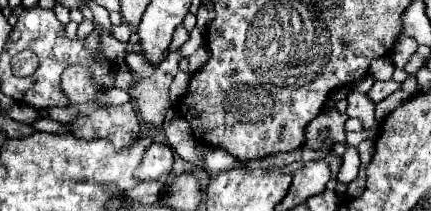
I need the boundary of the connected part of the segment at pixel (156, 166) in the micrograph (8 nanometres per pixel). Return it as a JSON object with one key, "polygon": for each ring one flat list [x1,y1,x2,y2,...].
{"polygon":[[154,142,146,150,144,160,136,168,134,176,138,176,140,180,160,180,160,182,164,182,166,176,172,170,172,164,174,164,174,152,172,152,172,148,168,144]]}

